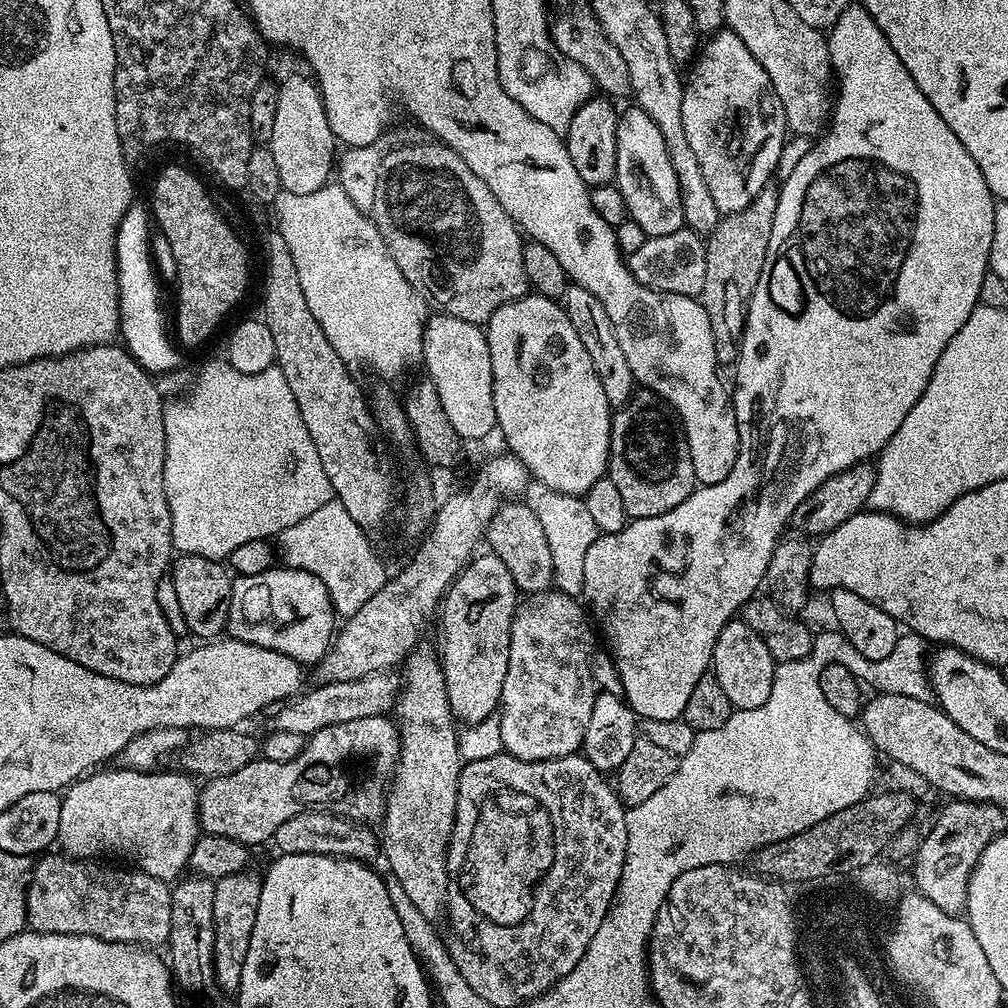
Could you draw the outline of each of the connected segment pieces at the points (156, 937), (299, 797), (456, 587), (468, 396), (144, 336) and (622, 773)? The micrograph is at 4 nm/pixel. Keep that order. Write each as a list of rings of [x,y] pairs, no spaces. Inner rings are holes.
[[[41,855],[35,861],[26,884],[27,927],[31,931],[96,936],[99,940],[115,944],[137,946],[169,943],[172,934],[172,888],[165,881],[135,866],[103,868],[100,865],[103,863],[92,858],[52,855]]]
[[[378,715],[374,717],[357,718],[350,722],[339,722],[334,726],[326,726],[322,730],[318,730],[313,736],[307,737],[307,744],[303,751],[298,754],[296,760],[290,762],[274,762],[263,758],[257,758],[243,766],[237,773],[218,776],[207,781],[208,784],[203,785],[200,792],[200,823],[203,831],[209,836],[225,836],[231,840],[237,840],[239,844],[245,846],[253,846],[252,844],[260,844],[263,840],[271,841],[275,837],[278,826],[282,826],[282,822],[286,822],[286,818],[294,818],[294,814],[299,812],[333,812],[335,816],[345,816],[347,820],[355,820],[363,822],[369,826],[383,821],[384,805],[388,802],[388,790],[390,781],[396,771],[396,763],[400,760],[400,750],[402,747],[402,739],[400,737],[399,727],[395,723],[388,721],[387,715]]]
[[[485,555],[478,557],[465,573],[463,571],[456,578],[442,608],[442,667],[448,705],[453,717],[464,726],[481,724],[499,709],[510,658],[512,619],[518,607],[518,589],[513,574],[501,558]]]
[[[433,315],[424,329],[424,363],[430,368],[430,379],[454,430],[465,441],[480,440],[494,432],[498,424],[492,389],[494,361],[488,337],[481,325],[439,315]]]
[[[134,202],[128,208],[122,222],[119,224],[118,234],[116,235],[116,280],[119,286],[120,308],[120,326],[118,330],[121,337],[124,336],[124,346],[132,357],[150,374],[158,375],[176,369],[180,364],[180,354],[176,350],[177,345],[171,336],[169,321],[168,324],[166,322],[166,312],[160,296],[160,284],[152,258],[151,228],[154,228],[151,211],[145,203],[142,205],[140,202]]]
[[[644,720],[637,725],[632,752],[616,772],[616,789],[625,807],[638,805],[650,793],[660,789],[670,772],[681,764],[681,758],[693,744],[695,729],[686,720]],[[664,768],[668,768],[667,770]]]

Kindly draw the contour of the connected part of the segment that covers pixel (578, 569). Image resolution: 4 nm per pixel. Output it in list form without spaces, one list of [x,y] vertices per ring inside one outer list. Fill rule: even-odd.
[[[549,491],[544,495],[548,496],[542,497],[540,505],[536,504],[534,509],[550,544],[555,587],[570,596],[579,597],[584,592],[586,554],[592,543],[598,539],[598,530],[594,526],[594,518],[590,518],[590,510],[586,510],[581,497],[567,496],[554,491]]]

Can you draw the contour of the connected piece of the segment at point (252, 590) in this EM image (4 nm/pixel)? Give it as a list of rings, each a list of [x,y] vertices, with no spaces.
[[[273,566],[266,569],[264,573],[253,576],[237,575],[233,579],[228,627],[226,629],[227,635],[233,640],[241,640],[247,644],[262,646],[266,650],[274,650],[278,654],[286,654],[290,659],[298,660],[301,665],[308,666],[312,656],[320,658],[328,651],[337,628],[338,613],[336,606],[332,603],[322,578],[318,578],[306,570],[287,566]]]

